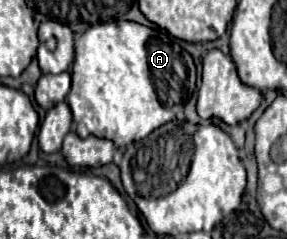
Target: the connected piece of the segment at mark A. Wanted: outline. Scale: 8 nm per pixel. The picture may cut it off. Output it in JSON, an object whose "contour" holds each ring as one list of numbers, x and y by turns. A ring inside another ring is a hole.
{"contour":[[105,22,87,28,75,40,71,80,67,104,73,112,77,134,81,138,87,138,89,134,103,136,113,140,117,148,123,148,135,140,143,140,155,128,171,122,177,112,183,110,185,102,195,90,195,64,191,54,181,48,179,40,161,28,149,28,137,22]]}

